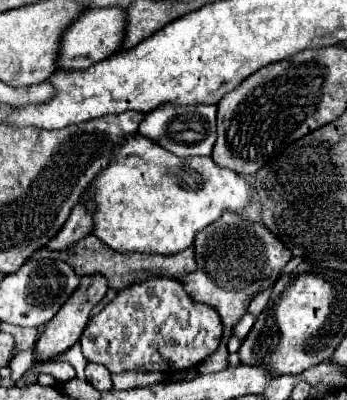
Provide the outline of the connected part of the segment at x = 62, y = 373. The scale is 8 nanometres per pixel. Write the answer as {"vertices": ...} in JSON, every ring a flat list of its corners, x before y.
{"vertices":[[50,360,50,362,34,362,32,364,32,368,28,370,28,374,30,372,48,372,48,374,52,374,58,382,68,382,70,378,76,378,76,372,74,372,74,368,70,366,70,364,66,364,66,362,58,362,58,360]]}

